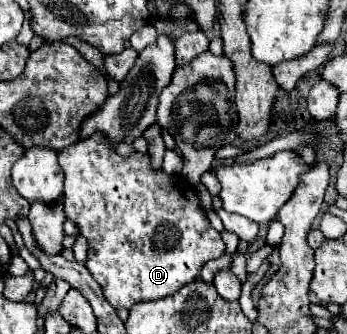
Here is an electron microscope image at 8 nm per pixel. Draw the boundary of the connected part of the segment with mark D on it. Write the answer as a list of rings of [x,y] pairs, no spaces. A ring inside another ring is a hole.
[[[92,136],[68,146],[58,154],[58,164],[64,172],[64,212],[88,240],[88,262],[92,278],[102,286],[106,300],[114,308],[130,308],[144,300],[156,300],[178,292],[188,282],[196,280],[202,266],[226,252],[226,246],[210,226],[206,212],[200,206],[196,190],[180,174],[168,176],[164,170],[154,170],[148,152],[120,156],[110,148],[106,136]]]

